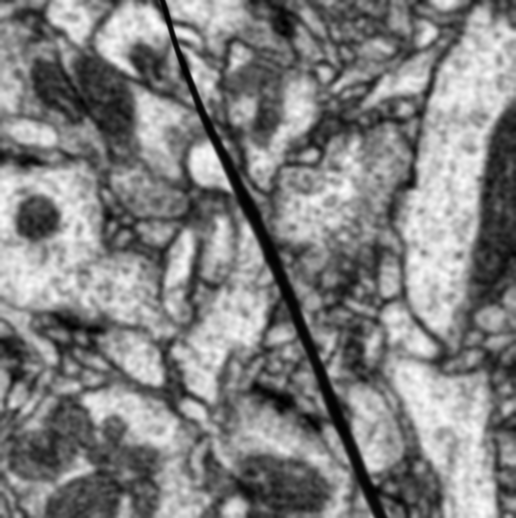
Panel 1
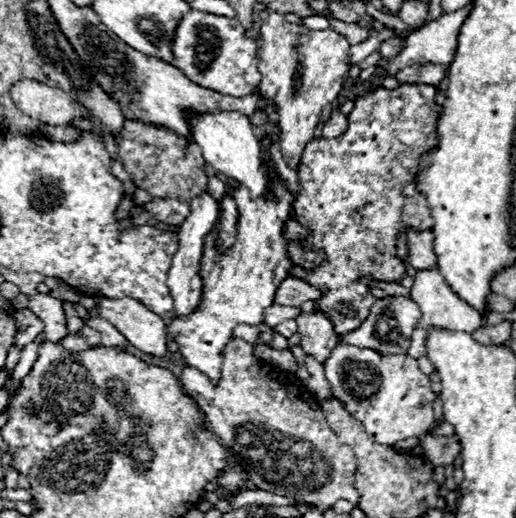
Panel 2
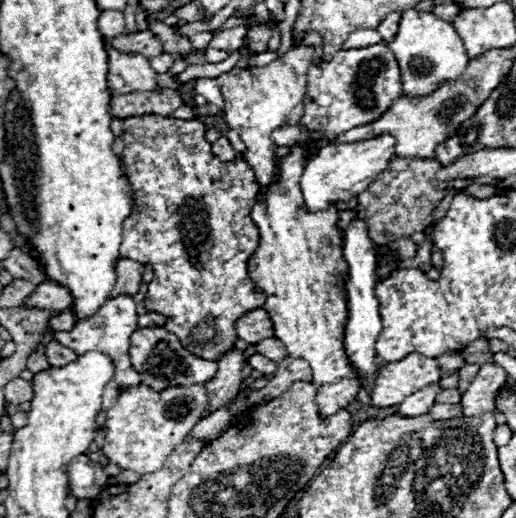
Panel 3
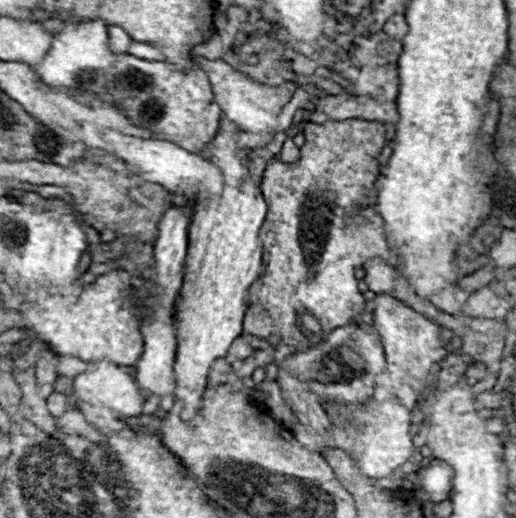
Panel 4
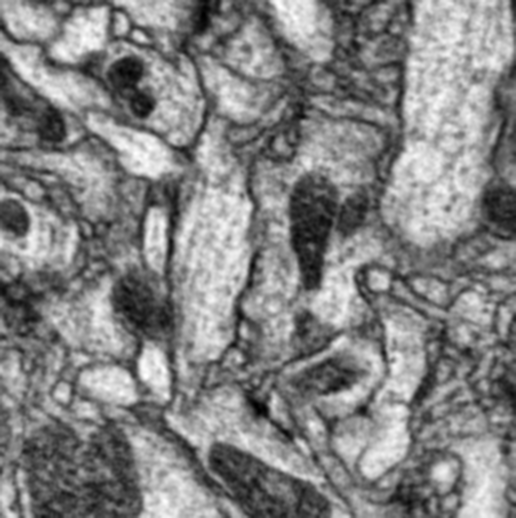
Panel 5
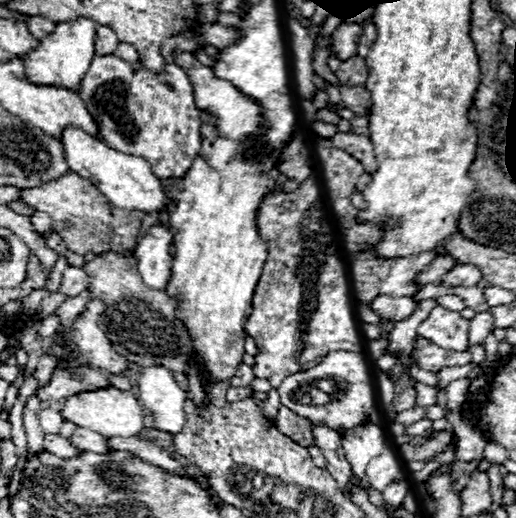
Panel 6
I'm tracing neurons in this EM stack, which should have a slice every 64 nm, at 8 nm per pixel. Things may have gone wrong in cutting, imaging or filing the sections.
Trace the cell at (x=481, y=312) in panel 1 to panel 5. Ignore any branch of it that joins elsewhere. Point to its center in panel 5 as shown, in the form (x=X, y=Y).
(x=434, y=291)

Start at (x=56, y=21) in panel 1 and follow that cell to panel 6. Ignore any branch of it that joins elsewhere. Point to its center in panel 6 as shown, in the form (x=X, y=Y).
(x=4, y=39)

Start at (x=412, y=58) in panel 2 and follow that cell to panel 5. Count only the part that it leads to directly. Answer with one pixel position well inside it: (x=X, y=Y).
(x=387, y=95)

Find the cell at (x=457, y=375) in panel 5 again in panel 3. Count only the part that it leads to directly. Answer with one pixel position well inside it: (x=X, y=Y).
(x=37, y=363)

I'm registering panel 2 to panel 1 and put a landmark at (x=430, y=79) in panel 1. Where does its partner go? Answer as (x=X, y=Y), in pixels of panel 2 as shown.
(x=457, y=43)

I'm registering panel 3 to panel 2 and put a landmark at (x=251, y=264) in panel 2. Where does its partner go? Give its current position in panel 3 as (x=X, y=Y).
(x=298, y=295)

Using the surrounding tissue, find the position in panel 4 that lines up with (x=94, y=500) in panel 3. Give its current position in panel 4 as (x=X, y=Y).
(x=424, y=504)

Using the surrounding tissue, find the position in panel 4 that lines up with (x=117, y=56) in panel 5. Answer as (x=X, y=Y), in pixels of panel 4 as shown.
(x=113, y=70)

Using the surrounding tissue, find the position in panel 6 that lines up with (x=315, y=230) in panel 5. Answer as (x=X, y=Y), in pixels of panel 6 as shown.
(x=320, y=254)

